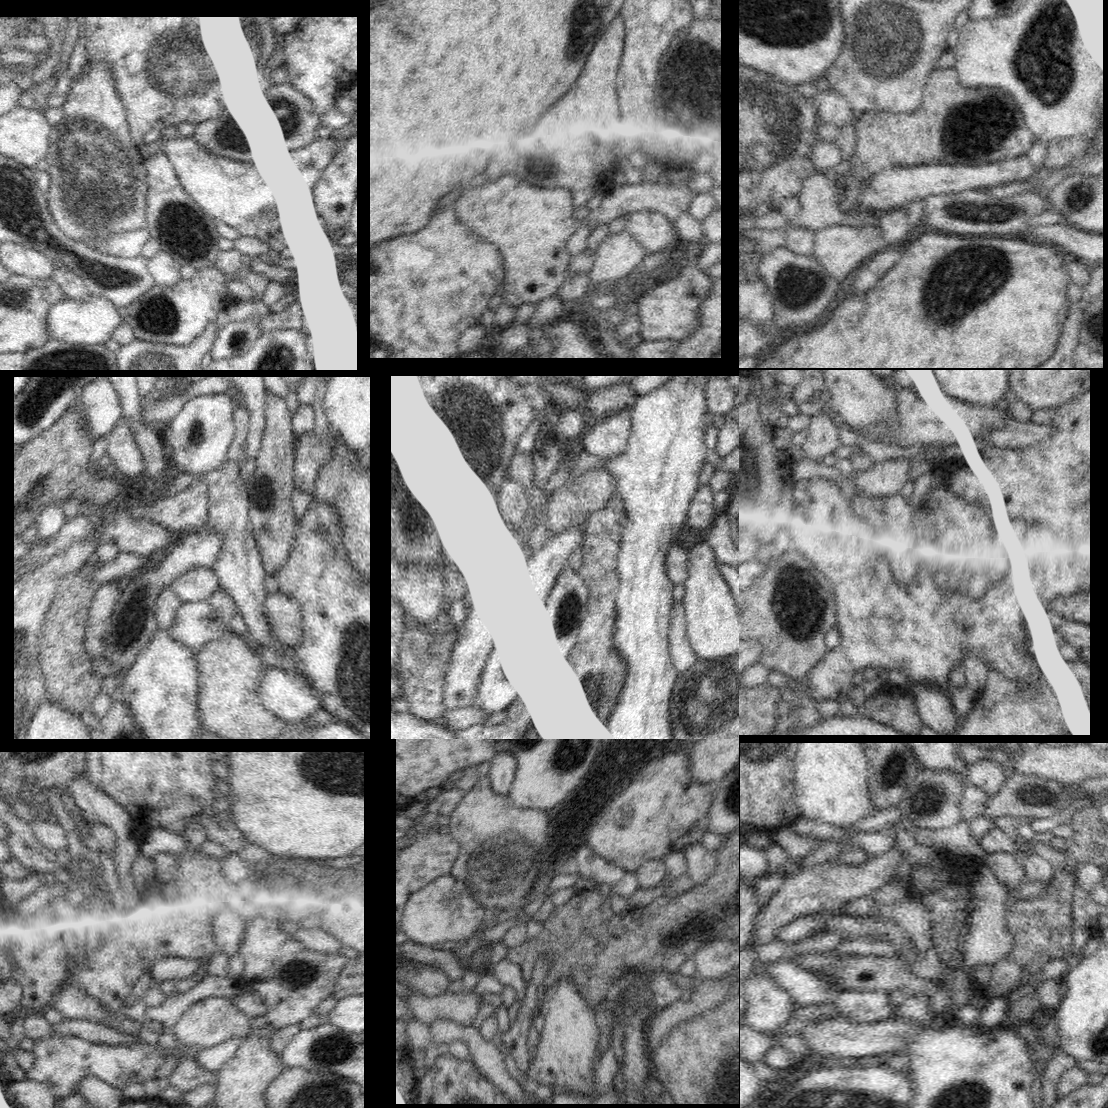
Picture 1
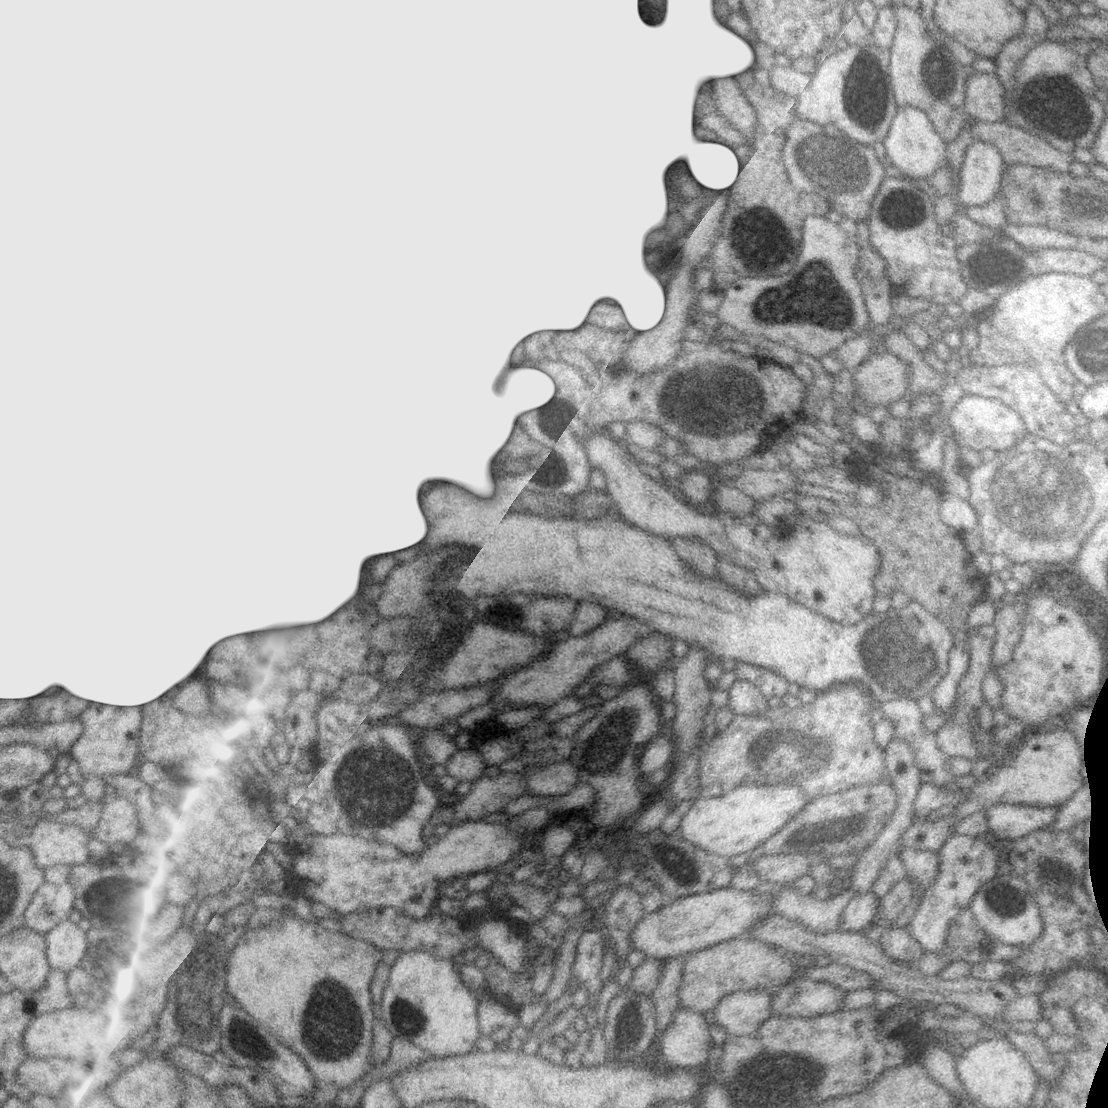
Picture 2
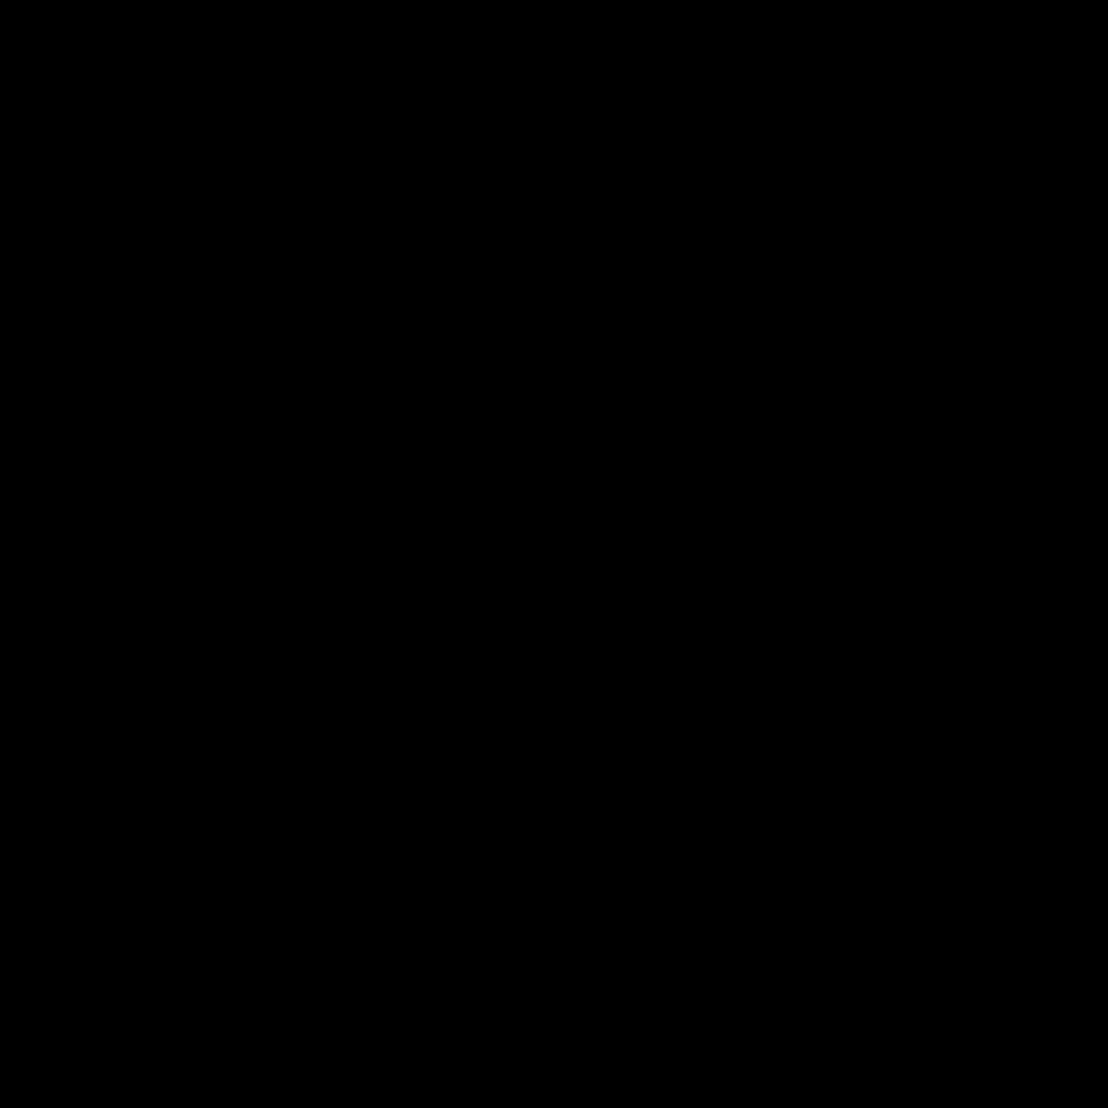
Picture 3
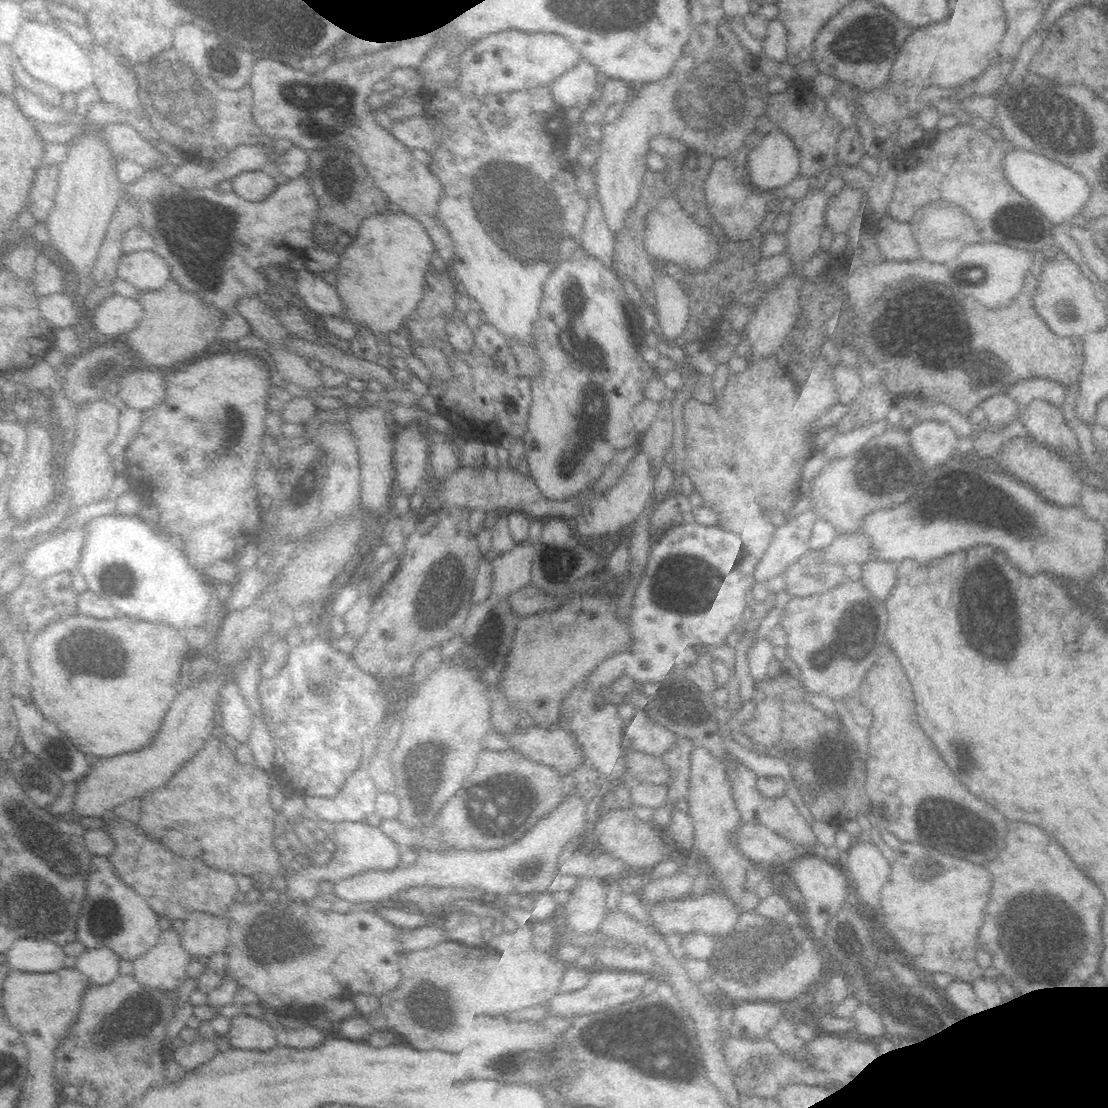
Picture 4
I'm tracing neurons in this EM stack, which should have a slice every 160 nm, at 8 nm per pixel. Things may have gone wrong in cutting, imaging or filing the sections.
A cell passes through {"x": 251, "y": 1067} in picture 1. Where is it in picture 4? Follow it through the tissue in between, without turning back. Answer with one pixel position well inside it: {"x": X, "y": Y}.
{"x": 164, "y": 970}

